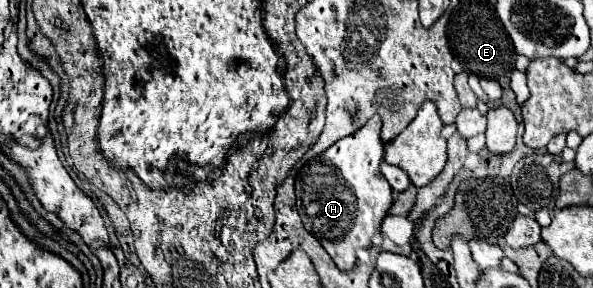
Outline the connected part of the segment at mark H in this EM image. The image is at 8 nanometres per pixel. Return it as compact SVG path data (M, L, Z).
M374 115L362 129L304 163L296 175L296 207L302 223L342 271L354 267L356 249L372 245L372 237L380 231L380 223L392 205L392 187L380 173L382 157L380 117Z

